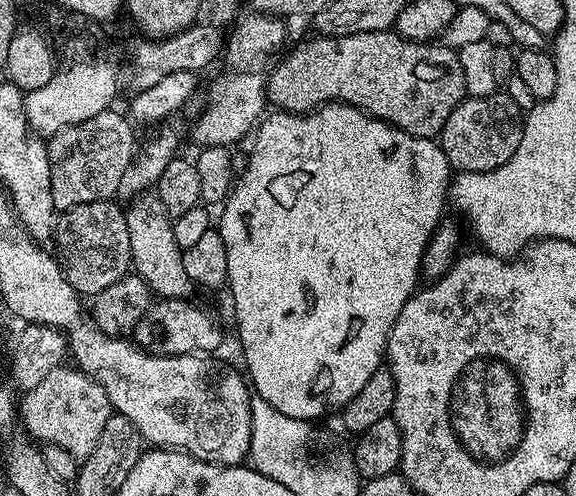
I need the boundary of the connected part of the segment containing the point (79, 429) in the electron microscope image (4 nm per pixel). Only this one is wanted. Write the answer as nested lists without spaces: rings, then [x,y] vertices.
[[[68,364],[50,372],[46,380],[40,381],[23,397],[24,403],[23,400],[19,403],[18,414],[22,424],[24,420],[25,428],[36,430],[42,441],[58,444],[66,449],[77,462],[84,461],[94,452],[94,444],[98,444],[98,435],[114,412],[102,384],[95,382],[83,370]]]

